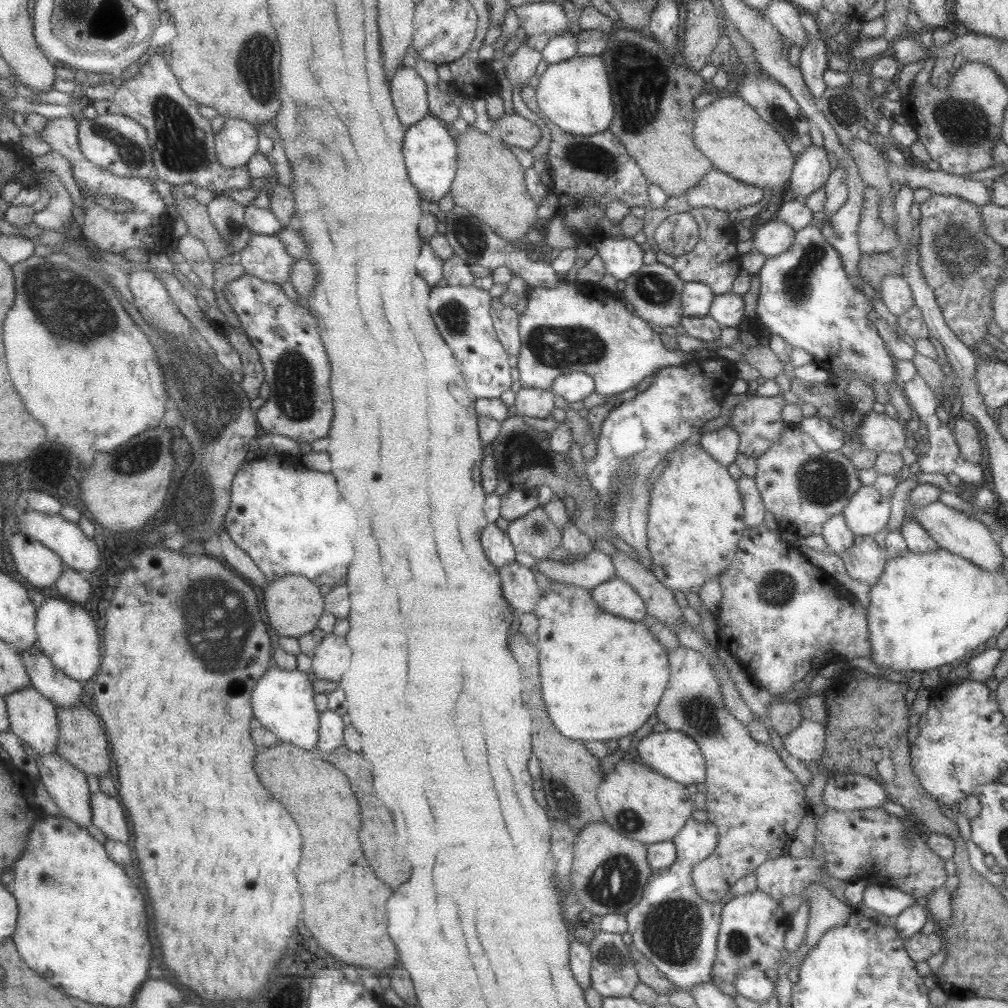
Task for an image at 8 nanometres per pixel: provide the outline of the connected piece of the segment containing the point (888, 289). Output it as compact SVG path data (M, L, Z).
M887 275L879 292L881 301L895 317L914 306L912 292L904 278L899 275Z

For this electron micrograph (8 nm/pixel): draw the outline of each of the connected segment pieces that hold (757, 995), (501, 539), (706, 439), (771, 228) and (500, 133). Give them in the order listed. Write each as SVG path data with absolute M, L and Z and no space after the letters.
M744 968L736 974L733 986L740 996L753 1002L763 1004L771 999L776 990L774 984L757 968Z
M487 523L480 534L480 545L490 563L499 570L515 561L515 549L507 535L495 523Z
M728 425L699 435L700 447L721 466L729 466L738 455L738 434Z
M774 217L759 225L753 234L753 251L767 258L778 256L793 245L794 231Z
M517 113L503 115L493 121L492 135L503 140L507 146L516 146L521 150L531 150L539 138L541 129L535 122L531 122Z

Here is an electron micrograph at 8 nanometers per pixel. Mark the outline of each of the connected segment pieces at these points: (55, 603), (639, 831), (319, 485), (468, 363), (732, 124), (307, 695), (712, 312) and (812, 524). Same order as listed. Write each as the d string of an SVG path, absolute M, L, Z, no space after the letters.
M47 598L35 609L36 644L65 676L85 684L99 670L102 647L95 621L81 604Z
M619 762L603 777L595 796L604 821L621 836L646 845L671 841L694 810L691 794L683 784L661 776L640 762L639 764Z
M271 453L267 457L249 457L233 475L230 503L224 517L224 530L229 538L265 574L267 582L285 575L301 575L313 584L343 585L347 564L353 558L351 540L357 530L355 512L337 492L335 478L330 472L305 468L298 456Z
M471 284L469 286L431 287L427 303L427 311L432 316L438 333L455 356L461 378L465 380L469 392L477 399L499 399L501 392L509 389L512 383L508 354L502 344L497 341L496 332L492 325L492 316L489 311L491 302L492 297L489 296L488 291Z
M730 91L720 94L718 99L696 113L693 140L715 170L724 172L743 184L769 188L772 194L786 188L795 159L789 152L787 143L753 108Z
M271 660L265 672L258 676L251 691L250 705L253 717L279 741L289 742L303 750L317 752L319 713L314 705L314 693L306 673L297 669L279 668Z
M725 292L715 295L709 307L708 316L721 327L738 327L745 318L744 303L740 294Z
M787 423L781 431L780 438L773 443L773 446L756 458L756 465L754 479L764 509L773 514L778 530L796 534L799 538L822 534L823 524L831 516L842 514L847 501L861 485L857 477L858 470L849 458L843 456L839 451L821 450L818 444L798 427L797 423Z

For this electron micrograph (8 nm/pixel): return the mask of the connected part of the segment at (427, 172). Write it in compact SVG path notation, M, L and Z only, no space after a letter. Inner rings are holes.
M427 114L415 124L404 129L401 152L409 182L416 188L421 200L437 203L450 192L456 171L456 142L447 131L447 125Z

